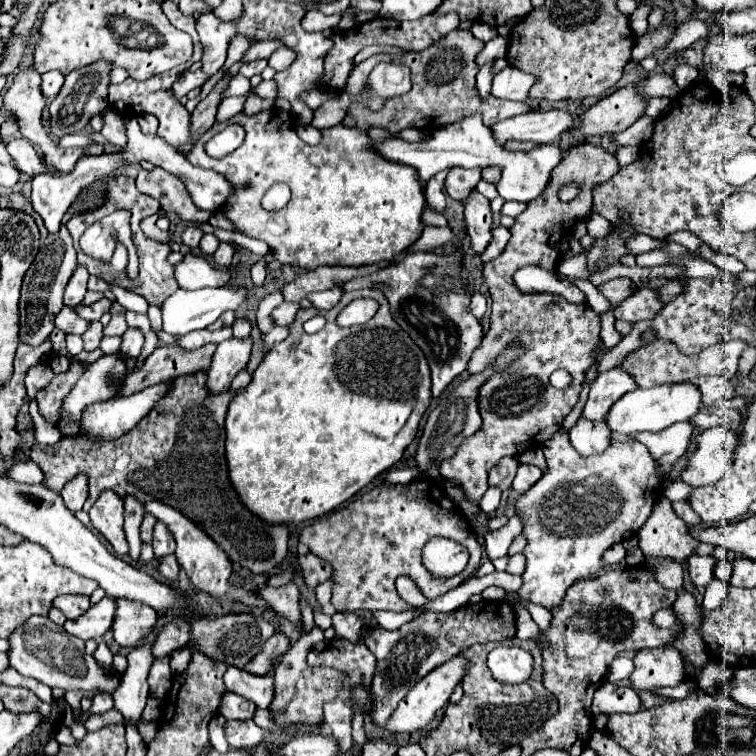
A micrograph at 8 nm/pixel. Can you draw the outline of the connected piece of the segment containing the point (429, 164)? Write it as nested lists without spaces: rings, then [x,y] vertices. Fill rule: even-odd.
[[[479,115],[461,119],[453,125],[441,127],[441,129],[435,129],[433,137],[423,143],[409,143],[399,137],[389,137],[383,141],[371,141],[371,145],[387,161],[415,167],[419,177],[425,183],[435,173],[439,173],[451,165],[471,167],[471,169],[473,167],[479,167],[479,169],[499,167],[501,169],[501,179],[497,183],[499,195],[507,201],[521,201],[521,203],[529,203],[535,197],[539,197],[543,193],[543,189],[547,187],[547,181],[551,181],[551,171],[559,165],[559,161],[563,161],[563,151],[557,145],[541,145],[531,151],[505,149],[505,145],[499,145],[499,141],[495,141],[495,135],[491,133],[491,129],[481,123]]]

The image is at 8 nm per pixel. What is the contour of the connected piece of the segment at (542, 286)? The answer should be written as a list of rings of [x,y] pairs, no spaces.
[[[525,265],[515,271],[513,283],[521,293],[551,293],[551,295],[561,295],[571,303],[585,303],[585,293],[579,291],[557,269],[549,271],[539,265]]]

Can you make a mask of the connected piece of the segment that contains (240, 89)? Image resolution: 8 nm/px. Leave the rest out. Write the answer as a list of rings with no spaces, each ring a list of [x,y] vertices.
[[[237,75],[235,79],[231,79],[233,83],[229,85],[229,89],[227,89],[227,93],[225,93],[225,97],[231,97],[231,95],[247,95],[249,91],[251,91],[251,83],[249,83],[249,79],[247,77],[243,77],[243,75]]]

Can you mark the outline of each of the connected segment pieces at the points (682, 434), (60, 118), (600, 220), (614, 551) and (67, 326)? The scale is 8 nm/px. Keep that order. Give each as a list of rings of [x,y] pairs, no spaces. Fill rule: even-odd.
[[[685,421],[679,425],[671,425],[659,433],[633,433],[631,435],[635,441],[643,443],[649,449],[659,469],[663,469],[661,475],[665,477],[665,487],[669,485],[671,465],[687,451],[691,431],[693,431],[693,425]]]
[[[97,61],[93,65],[87,65],[85,69],[77,69],[65,77],[65,83],[59,91],[59,95],[53,99],[49,105],[49,133],[53,137],[63,137],[75,131],[81,131],[89,119],[95,113],[101,113],[109,103],[107,103],[107,85],[109,85],[109,71],[111,63],[107,61]]]
[[[591,209],[591,213],[587,215],[587,233],[593,239],[607,237],[607,233],[609,233],[609,221],[605,217],[601,217],[599,213],[595,213],[595,209]]]
[[[617,543],[611,547],[611,549],[607,549],[607,553],[603,555],[603,561],[605,561],[605,567],[609,567],[609,565],[615,565],[615,563],[621,563],[623,559],[625,559],[625,549],[623,549],[622,543]]]
[[[63,307],[59,311],[59,315],[55,317],[55,327],[61,329],[63,333],[77,333],[77,335],[83,335],[85,333],[85,327],[89,325],[89,321],[81,319],[73,309],[69,307]]]

